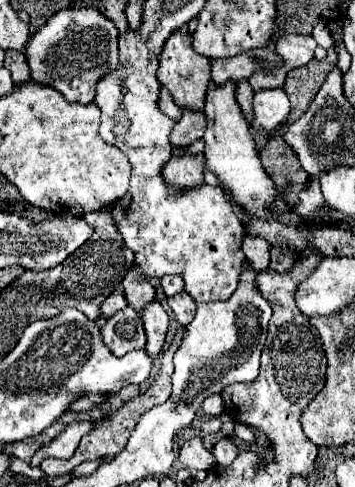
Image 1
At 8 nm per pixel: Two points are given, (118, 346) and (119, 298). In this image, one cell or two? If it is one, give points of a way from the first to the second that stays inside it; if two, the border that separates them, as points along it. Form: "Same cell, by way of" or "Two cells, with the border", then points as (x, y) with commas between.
Two cells, with the border (103, 320), (111, 318), (113, 314), (116, 314), (117, 312), (119, 312), (119, 310), (124, 310), (128, 305)

